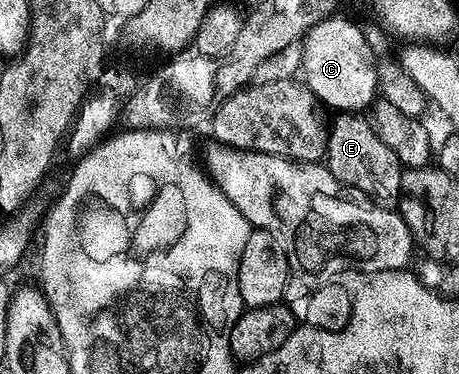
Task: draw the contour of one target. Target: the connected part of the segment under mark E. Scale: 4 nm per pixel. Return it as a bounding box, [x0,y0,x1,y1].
[325,113,404,209]

